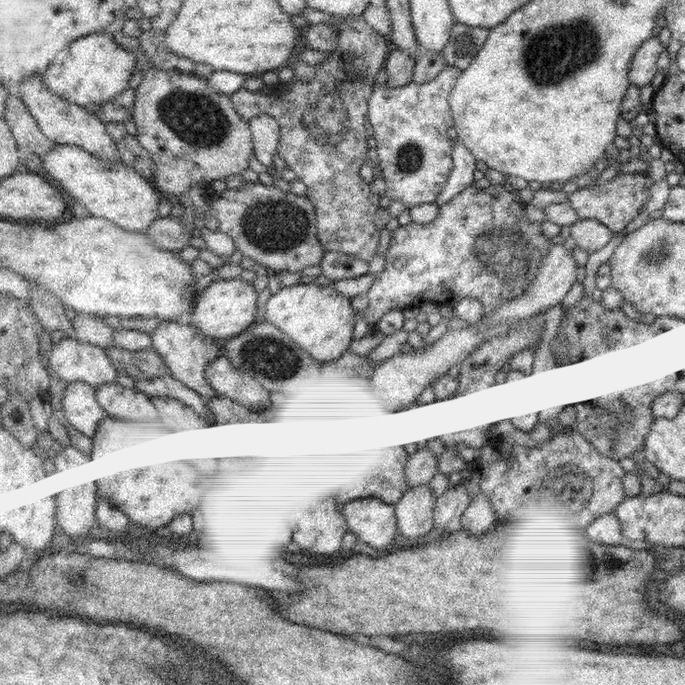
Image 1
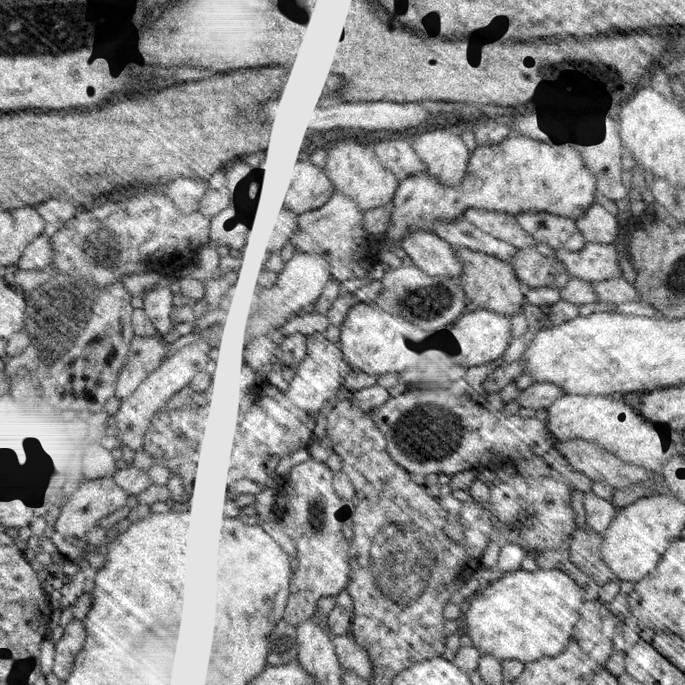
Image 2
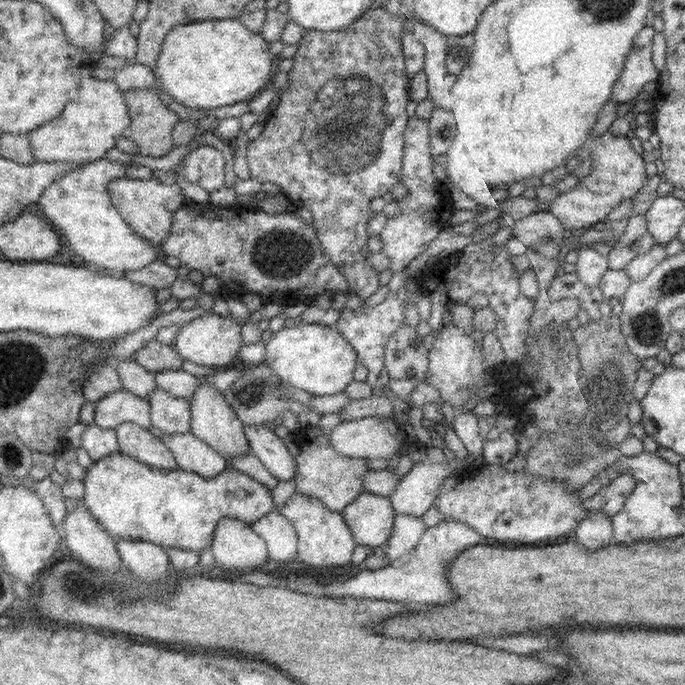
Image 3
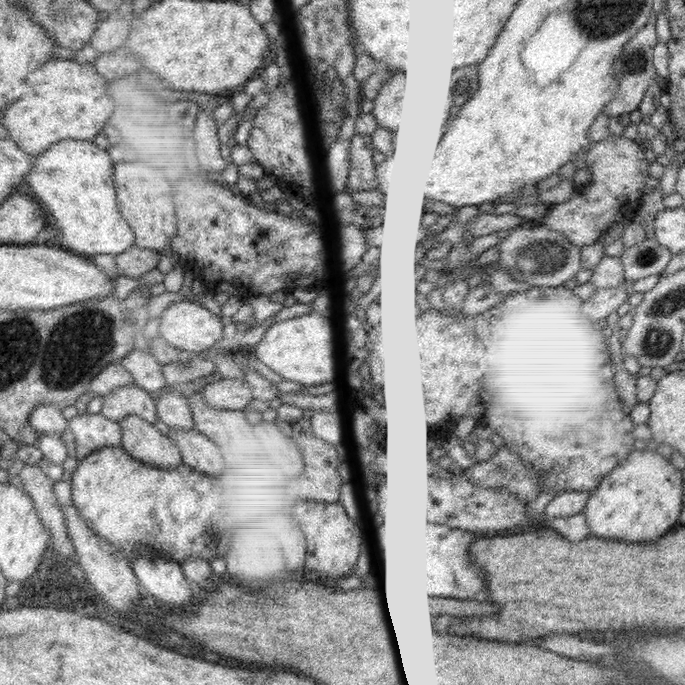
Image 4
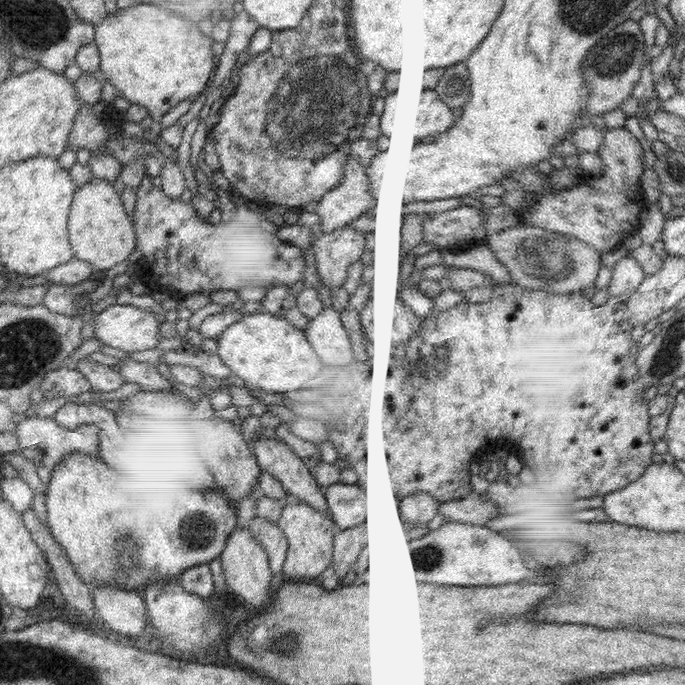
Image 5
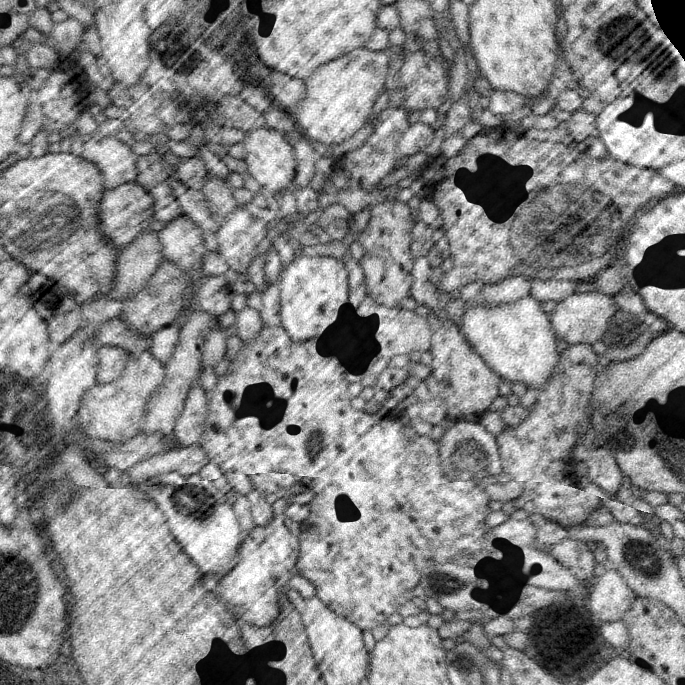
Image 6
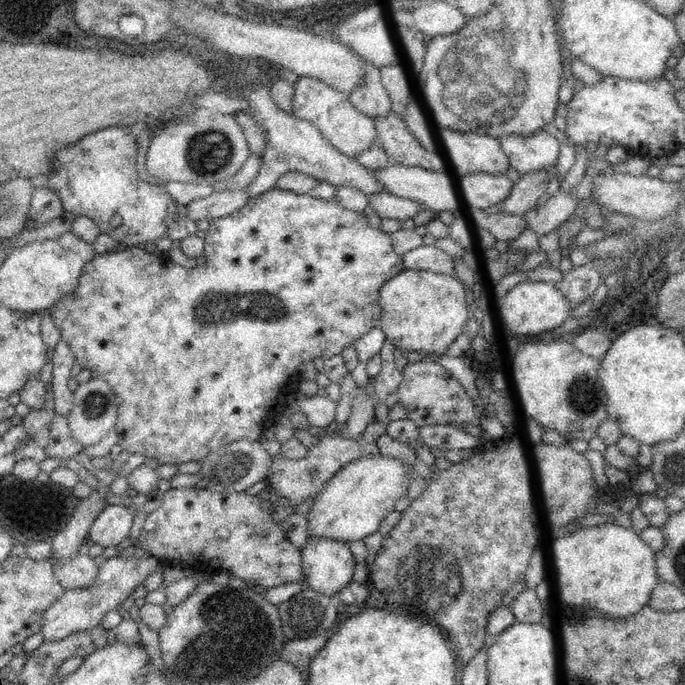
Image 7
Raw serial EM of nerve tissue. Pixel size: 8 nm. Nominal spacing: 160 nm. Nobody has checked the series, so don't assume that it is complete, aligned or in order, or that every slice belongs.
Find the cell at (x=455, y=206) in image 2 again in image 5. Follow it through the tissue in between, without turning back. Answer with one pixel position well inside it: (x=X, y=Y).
(x=116, y=529)

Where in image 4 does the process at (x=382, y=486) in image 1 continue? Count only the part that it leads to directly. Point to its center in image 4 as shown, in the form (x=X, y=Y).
(x=321, y=481)

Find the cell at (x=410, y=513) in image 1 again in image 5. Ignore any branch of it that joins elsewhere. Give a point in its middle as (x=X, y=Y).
(x=349, y=543)

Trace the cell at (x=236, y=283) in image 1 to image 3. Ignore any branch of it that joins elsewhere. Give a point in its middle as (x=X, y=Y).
(x=211, y=340)

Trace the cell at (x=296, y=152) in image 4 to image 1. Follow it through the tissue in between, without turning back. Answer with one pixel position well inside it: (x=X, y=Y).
(x=322, y=139)

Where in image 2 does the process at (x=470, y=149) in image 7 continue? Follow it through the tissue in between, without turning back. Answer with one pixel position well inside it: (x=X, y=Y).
(x=562, y=234)

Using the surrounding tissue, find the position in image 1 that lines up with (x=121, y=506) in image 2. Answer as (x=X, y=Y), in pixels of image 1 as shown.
(x=572, y=192)

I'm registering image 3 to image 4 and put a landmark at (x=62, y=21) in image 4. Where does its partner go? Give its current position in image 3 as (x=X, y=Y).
(x=76, y=40)

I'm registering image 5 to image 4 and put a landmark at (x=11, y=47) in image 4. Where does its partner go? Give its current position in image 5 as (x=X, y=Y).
(x=6, y=54)

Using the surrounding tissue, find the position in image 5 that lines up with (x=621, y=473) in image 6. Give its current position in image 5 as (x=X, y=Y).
(x=592, y=127)

